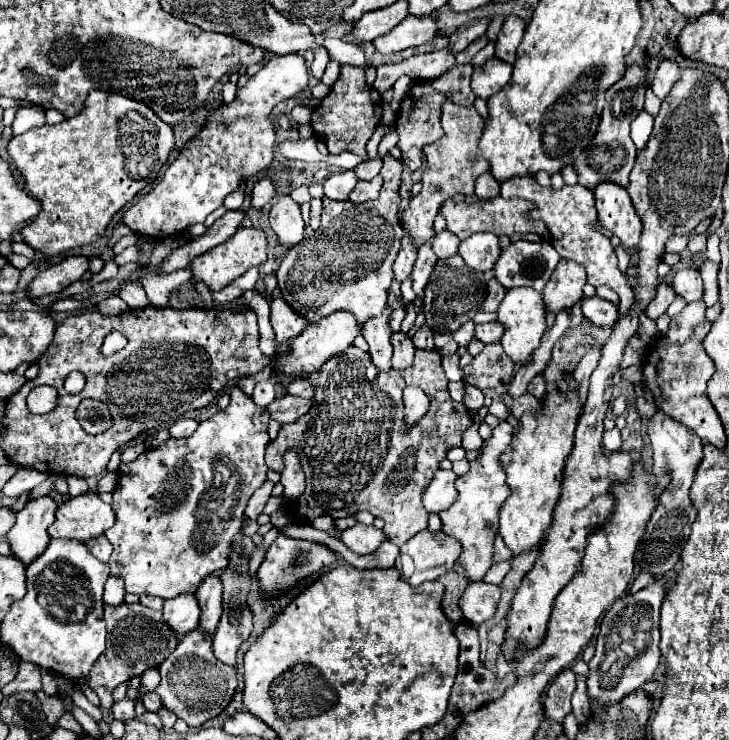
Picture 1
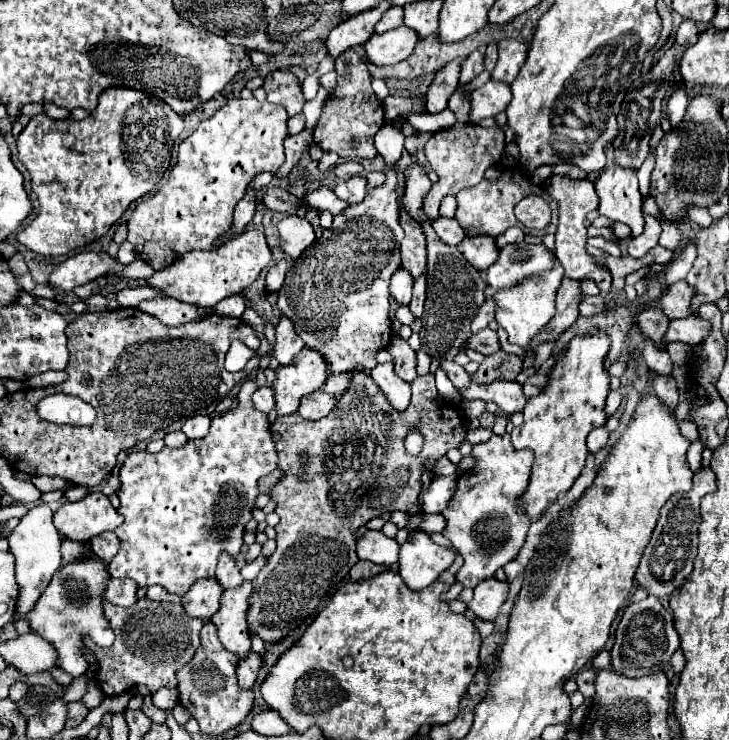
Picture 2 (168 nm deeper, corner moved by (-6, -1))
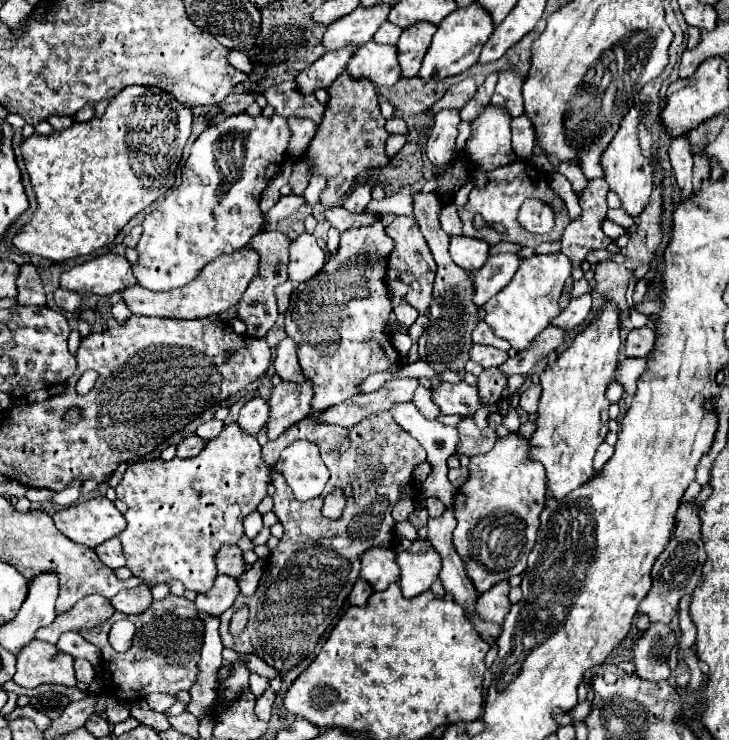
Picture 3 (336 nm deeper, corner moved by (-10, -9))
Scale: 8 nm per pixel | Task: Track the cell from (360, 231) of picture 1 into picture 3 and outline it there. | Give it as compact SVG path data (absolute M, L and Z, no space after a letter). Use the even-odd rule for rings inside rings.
M376 220L366 228L354 228L340 236L340 250L336 256L328 256L322 274L310 282L294 286L290 308L286 312L286 334L294 340L298 360L304 376L312 382L312 410L322 412L336 406L356 394L360 394L360 384L374 372L394 372L400 366L400 356L394 350L384 326L390 318L392 304L386 296L386 258L392 252L392 240L384 232L384 224Z

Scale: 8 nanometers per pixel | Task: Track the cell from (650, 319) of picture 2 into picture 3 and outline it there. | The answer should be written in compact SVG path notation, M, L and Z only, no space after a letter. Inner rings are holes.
M644 326L640 330L630 330L624 342L624 350L622 354L626 358L646 358L646 354L652 350L656 340L656 334L652 328Z

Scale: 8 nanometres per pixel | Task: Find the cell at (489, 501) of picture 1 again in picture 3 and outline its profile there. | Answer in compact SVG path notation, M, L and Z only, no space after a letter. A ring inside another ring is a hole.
M518 432L498 438L490 452L470 458L468 470L470 476L454 498L458 520L454 548L464 560L476 590L482 594L496 582L524 572L528 554L536 544L548 478L540 462L528 460L528 440Z

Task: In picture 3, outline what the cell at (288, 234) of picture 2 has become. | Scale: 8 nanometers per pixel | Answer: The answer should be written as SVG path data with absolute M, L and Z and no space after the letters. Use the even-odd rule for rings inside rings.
M304 232L290 244L288 278L292 282L312 280L314 276L320 274L324 264L326 264L326 252L318 246L312 234Z

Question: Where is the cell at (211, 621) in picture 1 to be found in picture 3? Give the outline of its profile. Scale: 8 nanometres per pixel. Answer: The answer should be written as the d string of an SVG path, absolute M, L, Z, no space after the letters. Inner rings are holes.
M222 546L216 552L216 566L218 566L218 574L230 574L234 578L240 578L244 572L242 550L238 546Z

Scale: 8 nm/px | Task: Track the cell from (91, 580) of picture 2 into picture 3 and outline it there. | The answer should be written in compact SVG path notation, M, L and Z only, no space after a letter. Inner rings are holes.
M80 660L74 664L76 668L76 680L78 682L84 682L84 684L90 684L94 680L94 668L88 660Z

